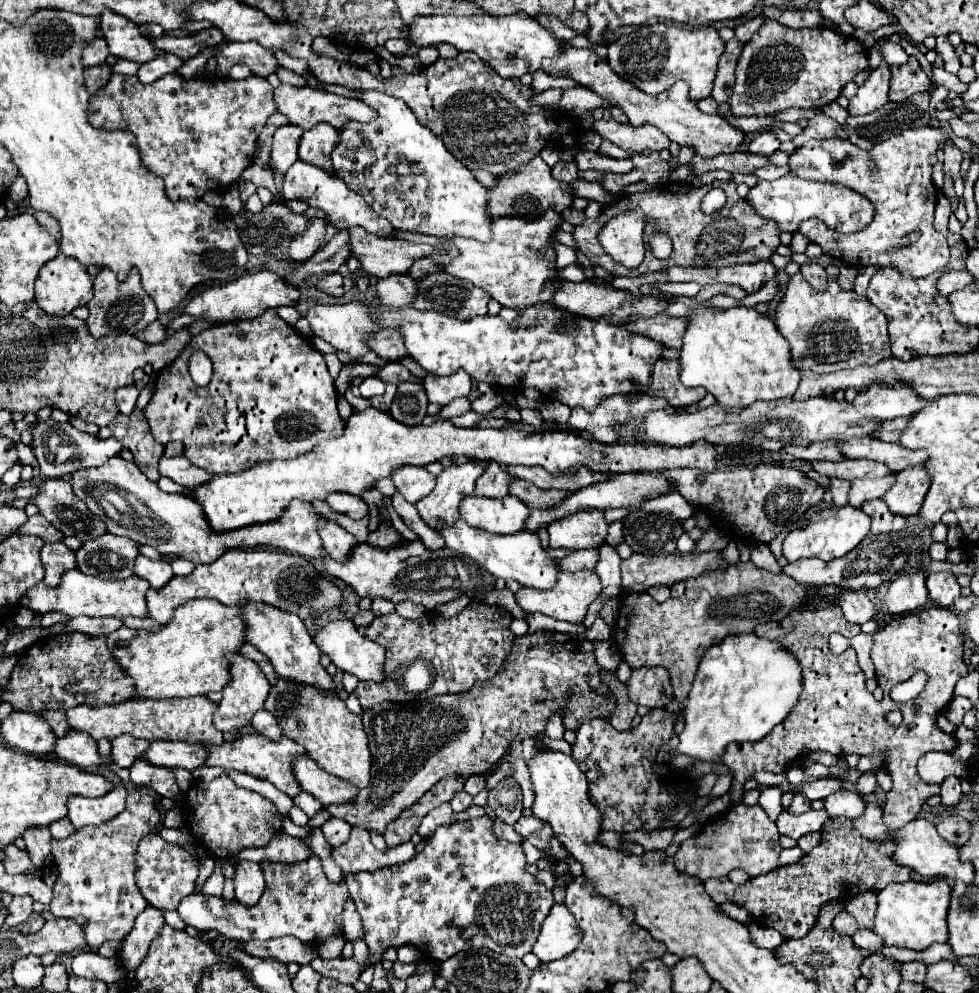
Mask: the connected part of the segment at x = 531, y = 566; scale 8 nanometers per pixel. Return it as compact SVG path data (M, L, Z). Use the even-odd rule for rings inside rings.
M459 519L453 527L447 527L447 531L439 531L443 539L447 541L447 547L455 553L463 553L475 563L483 565L491 575L501 577L501 579L513 579L525 587L535 587L535 589L551 589L559 581L559 563L551 559L539 545L539 537L529 531L519 531L515 535L497 535L497 533L487 533L481 529L471 529L463 519Z

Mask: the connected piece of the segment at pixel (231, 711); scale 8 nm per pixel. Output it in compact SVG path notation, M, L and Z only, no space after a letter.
M235 653L235 655L227 655L229 661L231 661L231 683L223 689L223 699L219 703L219 709L215 711L215 717L213 717L213 723L219 731L239 731L241 727L247 727L251 725L251 719L253 715L259 711L259 709L265 709L263 703L269 695L269 681L267 677L263 675L263 671L259 669L257 663L253 663L251 659Z

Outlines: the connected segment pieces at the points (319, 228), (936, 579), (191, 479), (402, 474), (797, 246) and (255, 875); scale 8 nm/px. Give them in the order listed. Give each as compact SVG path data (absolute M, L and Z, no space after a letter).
M313 219L311 227L291 241L289 257L293 263L305 263L323 243L325 243L325 221Z
M931 573L927 577L927 589L929 597L939 605L939 607L951 607L953 601L961 595L961 587L955 579L953 573Z
M163 457L159 461L159 473L163 477L173 479L175 483L179 483L183 487L201 487L203 483L207 483L213 477L213 473L195 467L185 457L173 457L173 459Z
M401 467L393 475L393 483L409 503L417 503L433 491L435 475L431 475L425 467Z
M793 233L793 241L791 241L791 251L793 253L805 253L805 249L807 249L807 245L809 245L809 239L803 235L803 233Z
M241 861L235 865L235 875L233 875L233 885L235 885L235 901L253 907L257 905L263 889L265 889L265 879L259 863L253 861Z

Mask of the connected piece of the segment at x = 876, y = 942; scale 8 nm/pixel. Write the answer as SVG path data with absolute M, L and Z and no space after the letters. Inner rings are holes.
M859 929L853 935L853 939L855 939L857 947L861 947L861 949L865 949L869 953L875 953L875 951L879 951L883 947L883 939L879 935L875 935L873 931L869 931L869 929Z

